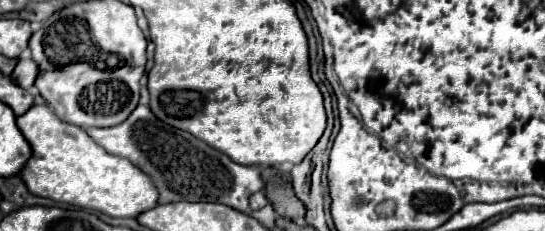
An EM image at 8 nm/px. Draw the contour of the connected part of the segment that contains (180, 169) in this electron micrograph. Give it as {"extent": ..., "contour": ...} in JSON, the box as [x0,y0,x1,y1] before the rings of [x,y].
{"extent":[87,106,265,212],"contour":[[[137,106],[133,114],[119,126],[89,128],[87,134],[91,134],[91,138],[109,154],[123,156],[139,166],[143,172],[147,172],[159,190],[159,204],[179,200],[219,202],[231,204],[231,208],[245,212],[249,208],[249,196],[265,188],[257,166],[237,164],[229,160],[229,156],[207,146],[189,132],[163,124],[149,110],[149,106]]]}

